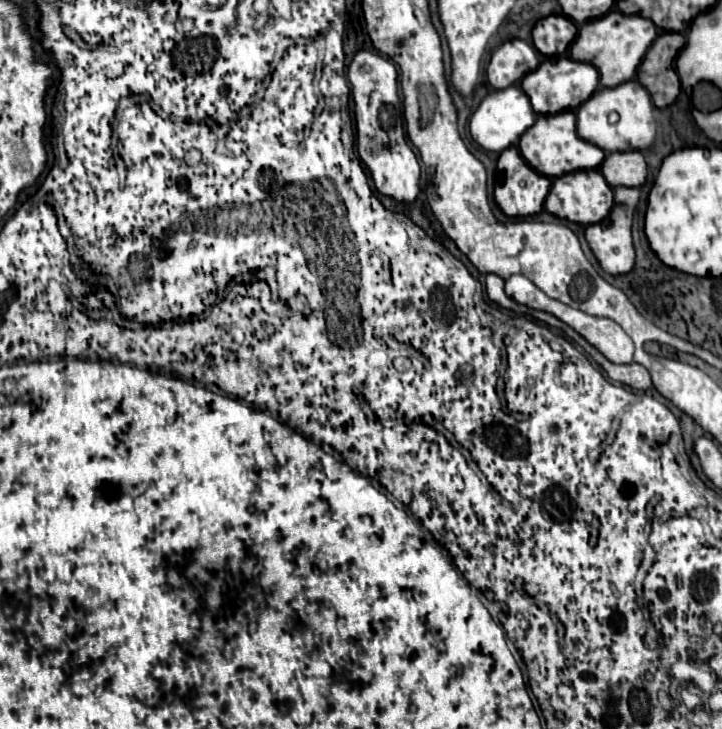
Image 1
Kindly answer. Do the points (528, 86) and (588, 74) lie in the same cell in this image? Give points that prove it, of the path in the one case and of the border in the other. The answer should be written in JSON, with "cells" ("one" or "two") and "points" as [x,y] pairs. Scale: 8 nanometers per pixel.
{"cells":"one","points":[[535,79],[547,85],[566,79]]}

